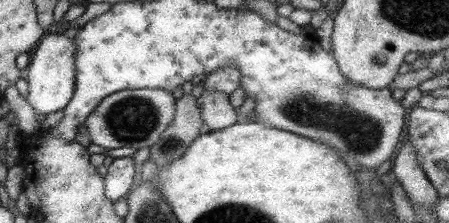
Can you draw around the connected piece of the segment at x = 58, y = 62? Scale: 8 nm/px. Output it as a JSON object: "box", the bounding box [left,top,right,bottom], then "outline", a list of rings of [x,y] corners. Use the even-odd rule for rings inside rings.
{"box":[26,33,76,115],"outline":[[[51,33],[45,34],[30,53],[26,79],[29,83],[29,94],[26,99],[37,113],[48,115],[57,112],[65,108],[73,98],[76,89],[75,53],[74,38]]]}

